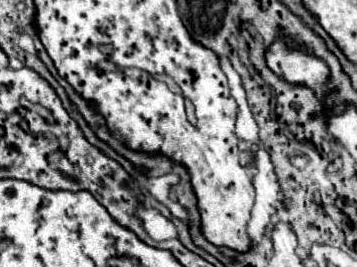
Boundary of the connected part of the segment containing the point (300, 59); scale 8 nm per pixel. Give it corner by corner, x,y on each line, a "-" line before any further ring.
277,39
269,49
267,49
267,67
287,79
289,83
303,83
311,87
317,97
323,97
323,87
329,77
329,69
323,61
317,57
309,55
303,47
297,49
287,49
283,39

